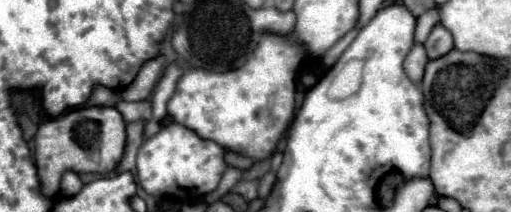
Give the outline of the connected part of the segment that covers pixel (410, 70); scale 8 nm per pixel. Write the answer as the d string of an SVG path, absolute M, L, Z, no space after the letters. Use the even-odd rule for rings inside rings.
M413 43L407 59L405 59L405 73L413 83L419 83L423 79L423 69L427 65L427 55L425 55L425 47L421 43Z

